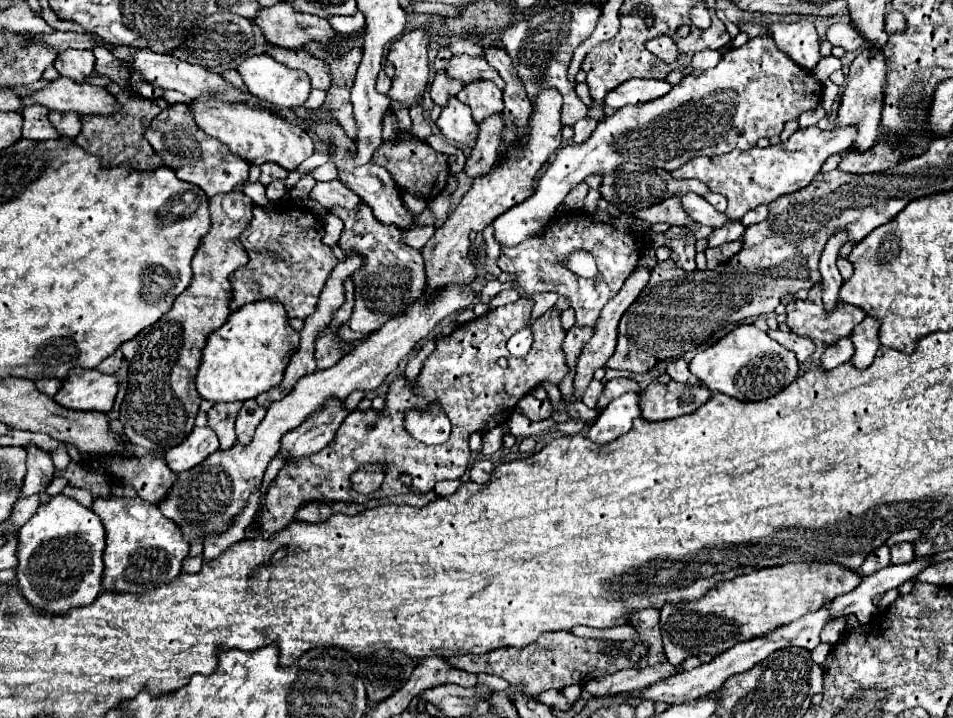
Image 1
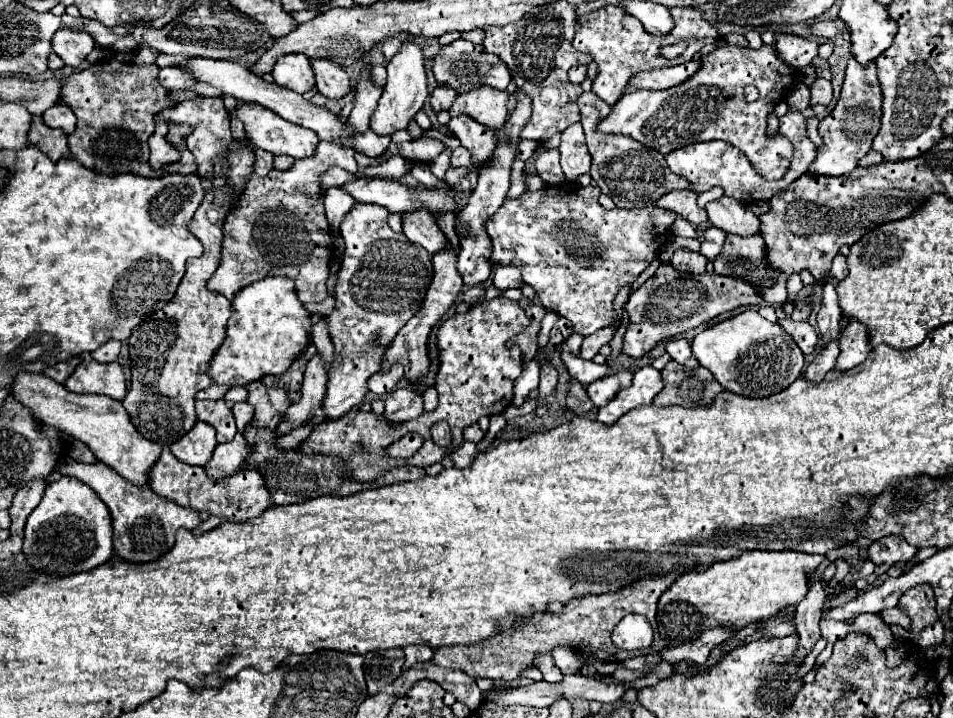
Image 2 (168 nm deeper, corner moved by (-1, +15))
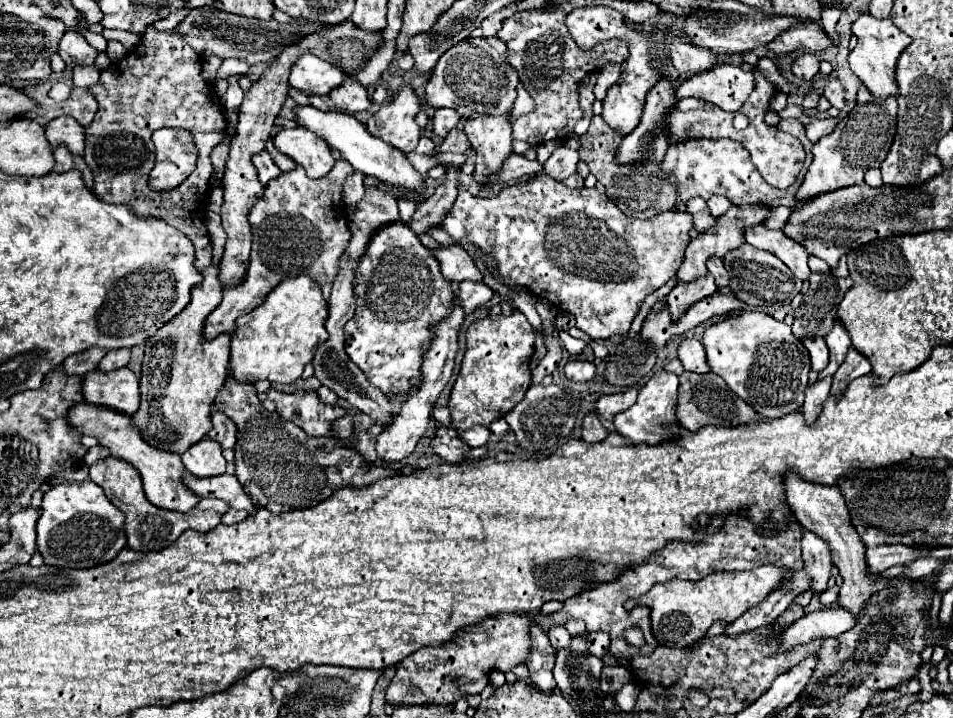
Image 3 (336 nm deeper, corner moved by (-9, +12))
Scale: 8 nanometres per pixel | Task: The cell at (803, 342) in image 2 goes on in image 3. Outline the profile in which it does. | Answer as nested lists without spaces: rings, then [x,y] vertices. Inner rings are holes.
[[[805,338],[803,346],[809,350],[811,356],[811,370],[821,372],[829,364],[829,348],[823,338]]]

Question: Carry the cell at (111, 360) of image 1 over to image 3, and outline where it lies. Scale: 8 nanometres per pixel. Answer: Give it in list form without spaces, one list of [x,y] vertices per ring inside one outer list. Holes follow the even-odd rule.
[[[117,348],[117,350],[109,350],[105,354],[105,358],[99,362],[99,370],[101,372],[111,372],[111,370],[125,368],[127,364],[129,364],[129,350],[127,348]]]

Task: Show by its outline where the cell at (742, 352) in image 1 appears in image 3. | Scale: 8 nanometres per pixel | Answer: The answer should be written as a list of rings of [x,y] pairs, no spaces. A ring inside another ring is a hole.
[[[745,310],[739,316],[711,324],[701,342],[705,344],[711,372],[719,374],[763,418],[783,418],[801,408],[805,388],[809,386],[811,364],[807,348],[791,334],[791,326],[785,322],[759,310]]]

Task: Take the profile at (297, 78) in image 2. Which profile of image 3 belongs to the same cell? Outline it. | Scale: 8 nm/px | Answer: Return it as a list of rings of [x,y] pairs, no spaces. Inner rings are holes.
[[[313,54],[301,56],[289,76],[289,84],[301,92],[309,92],[315,96],[327,96],[333,88],[341,86],[345,74],[339,66],[329,64]]]

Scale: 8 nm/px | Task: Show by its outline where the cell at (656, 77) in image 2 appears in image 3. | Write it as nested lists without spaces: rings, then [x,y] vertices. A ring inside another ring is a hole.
[[[717,66],[709,72],[701,72],[701,76],[683,80],[677,88],[677,98],[699,98],[725,112],[737,112],[753,88],[753,72],[745,72],[737,66]]]

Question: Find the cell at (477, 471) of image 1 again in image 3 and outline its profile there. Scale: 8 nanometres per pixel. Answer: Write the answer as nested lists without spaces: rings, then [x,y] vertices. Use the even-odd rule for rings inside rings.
[[[437,426],[435,436],[431,438],[431,448],[439,458],[451,464],[459,464],[463,460],[463,454],[469,450],[469,446],[459,440],[457,432],[447,426]]]

